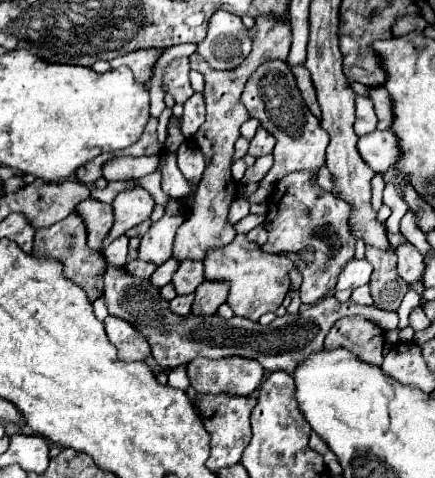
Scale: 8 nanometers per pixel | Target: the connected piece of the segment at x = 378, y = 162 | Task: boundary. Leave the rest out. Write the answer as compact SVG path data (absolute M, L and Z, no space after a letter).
M374 130L358 140L358 152L372 170L384 174L390 168L394 168L400 156L398 138L390 130Z

